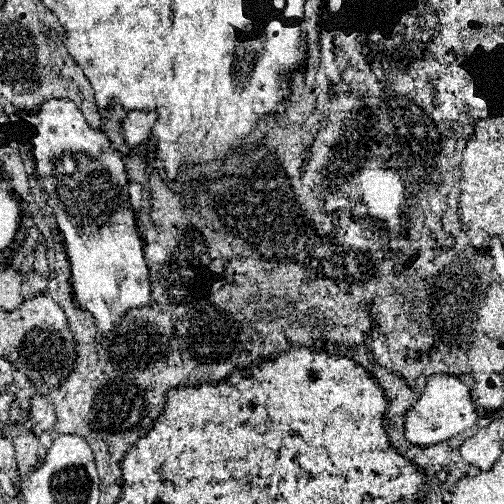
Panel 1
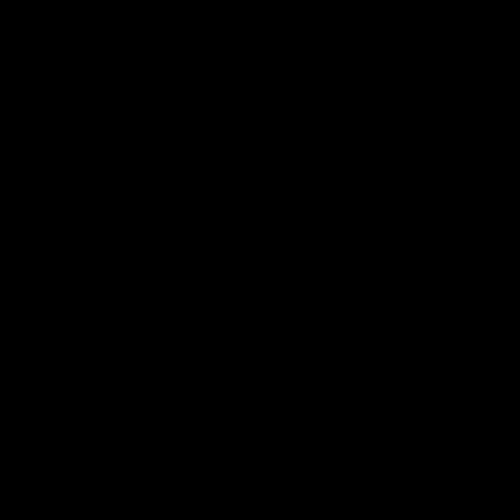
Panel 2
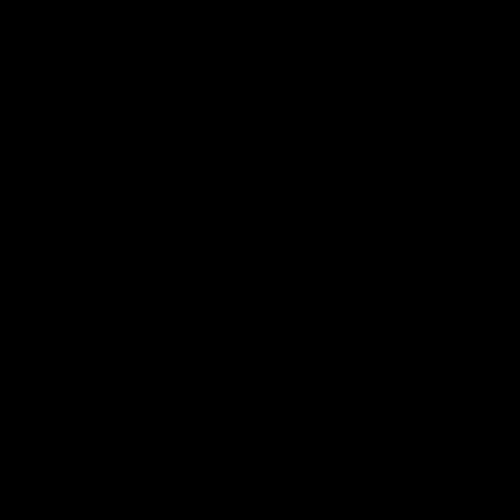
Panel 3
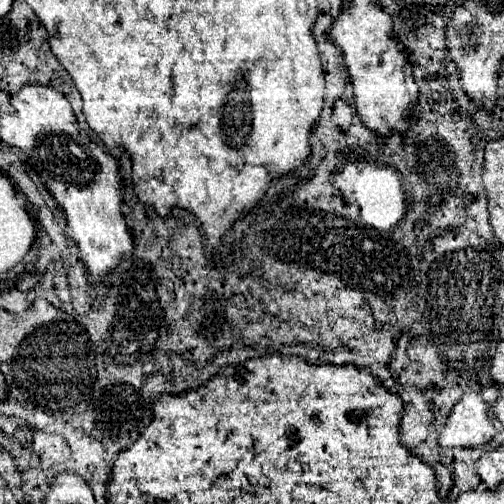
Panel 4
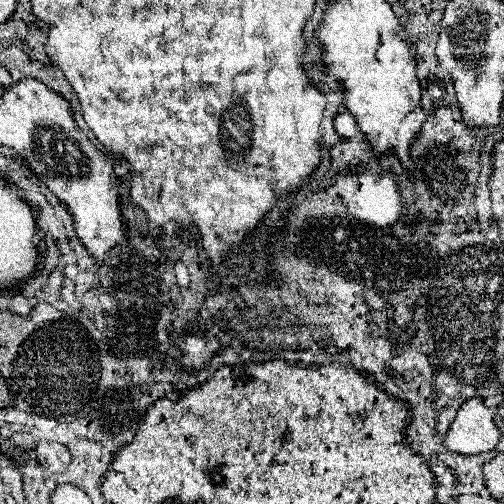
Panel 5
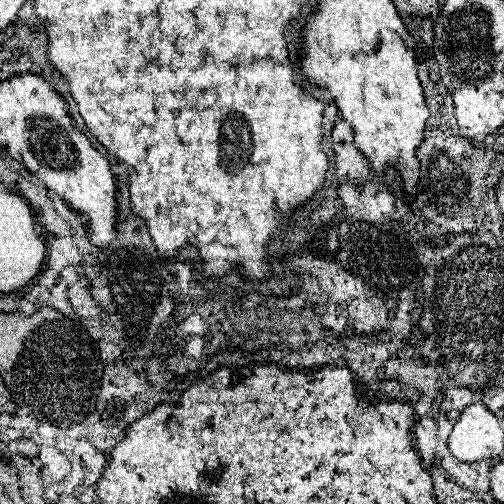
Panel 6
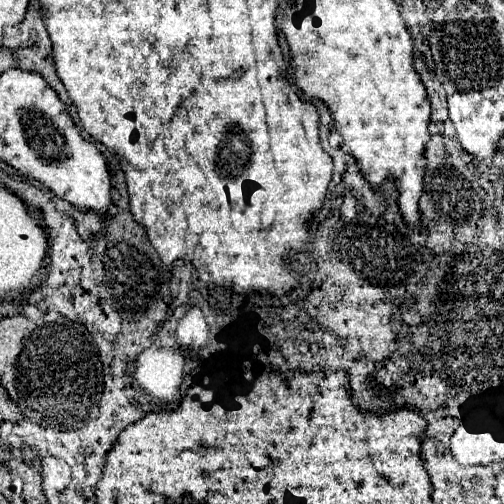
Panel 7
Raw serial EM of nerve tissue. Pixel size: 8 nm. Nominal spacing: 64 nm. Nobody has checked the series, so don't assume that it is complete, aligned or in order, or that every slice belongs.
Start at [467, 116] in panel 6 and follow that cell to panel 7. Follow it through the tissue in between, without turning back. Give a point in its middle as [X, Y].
[495, 61]

